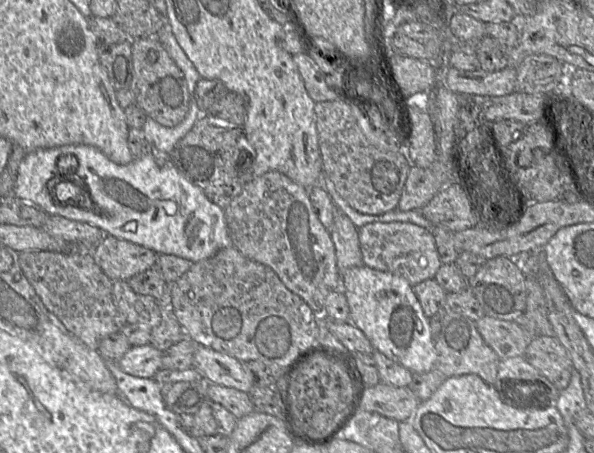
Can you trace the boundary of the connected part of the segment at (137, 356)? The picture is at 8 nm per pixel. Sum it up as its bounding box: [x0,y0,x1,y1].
[117,344,162,378]

